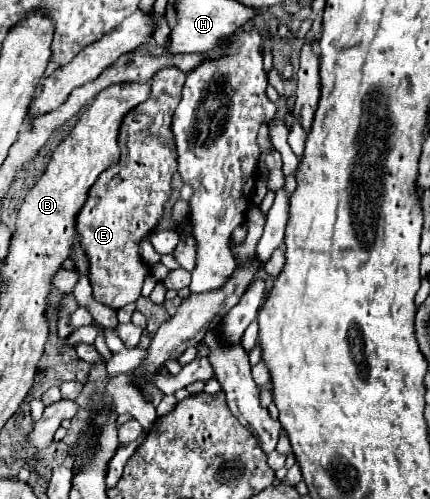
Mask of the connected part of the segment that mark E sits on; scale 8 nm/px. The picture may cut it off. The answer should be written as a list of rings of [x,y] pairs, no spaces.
[[[163,68],[151,82],[151,102],[157,102],[157,114],[139,114],[131,110],[119,130],[121,160],[107,168],[77,214],[77,238],[89,258],[89,280],[93,298],[113,310],[135,302],[143,280],[151,268],[139,256],[139,242],[161,222],[163,208],[171,198],[171,178],[177,172],[177,150],[171,134],[171,116],[181,100],[185,74],[177,68]]]

